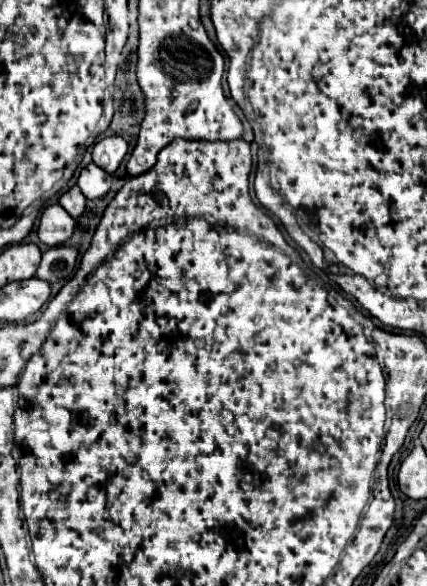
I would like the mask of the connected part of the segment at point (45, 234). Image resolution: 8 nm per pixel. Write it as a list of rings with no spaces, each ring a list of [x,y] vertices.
[[[53,204],[43,210],[37,234],[45,246],[59,246],[73,236],[73,230],[75,230],[75,220],[67,214],[65,208]]]

